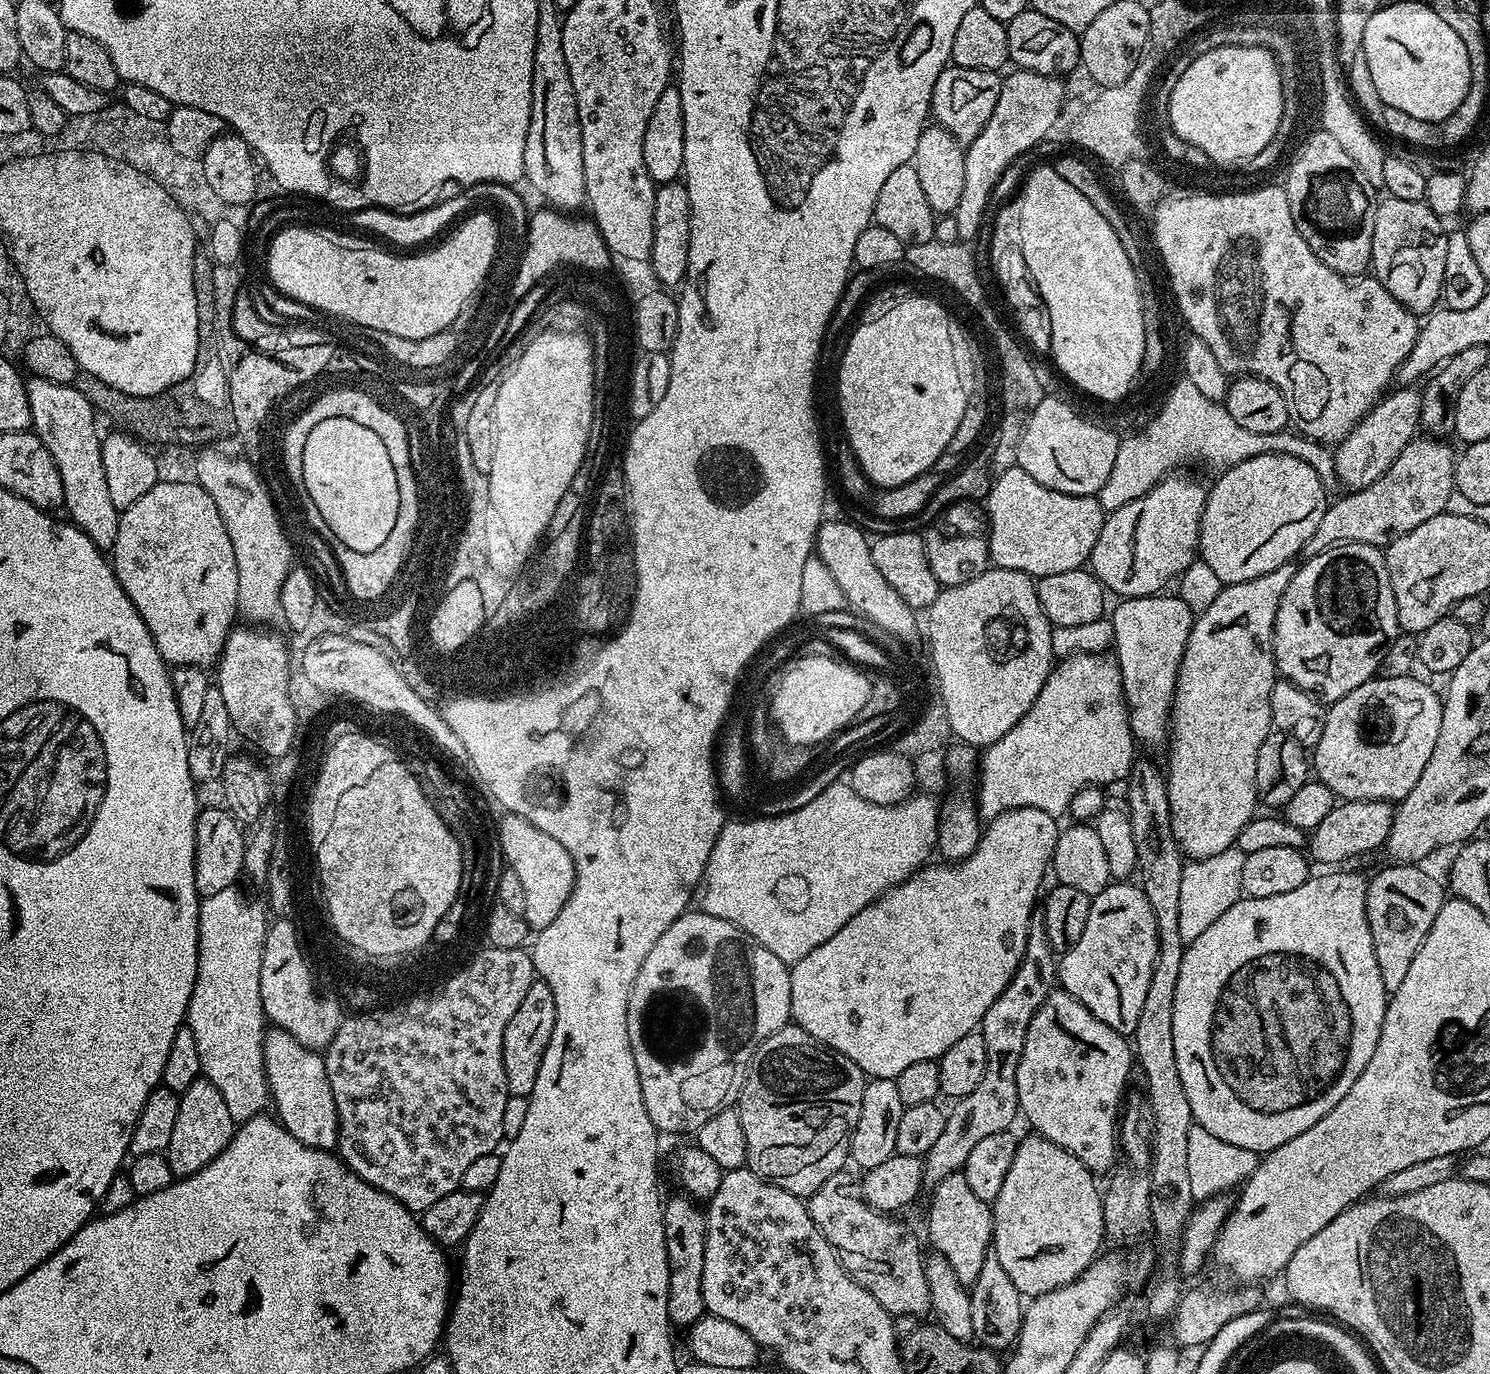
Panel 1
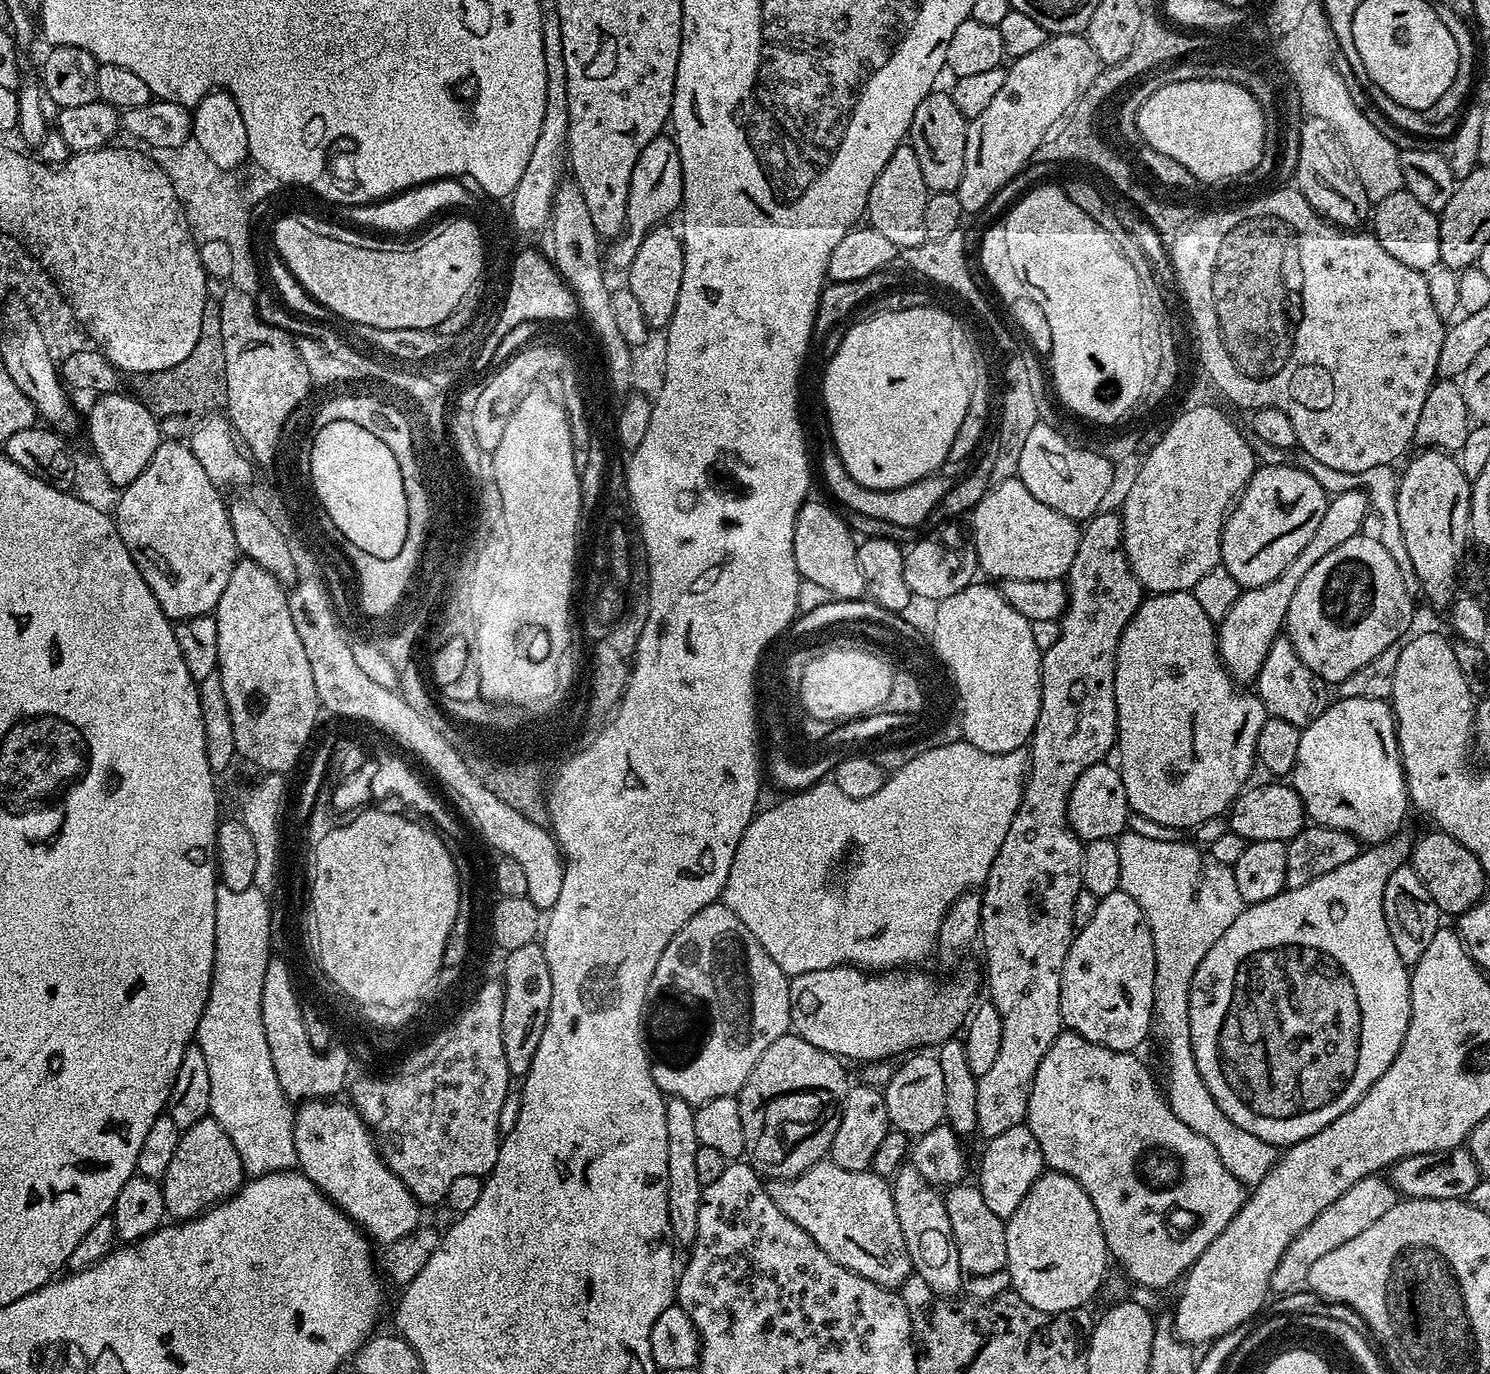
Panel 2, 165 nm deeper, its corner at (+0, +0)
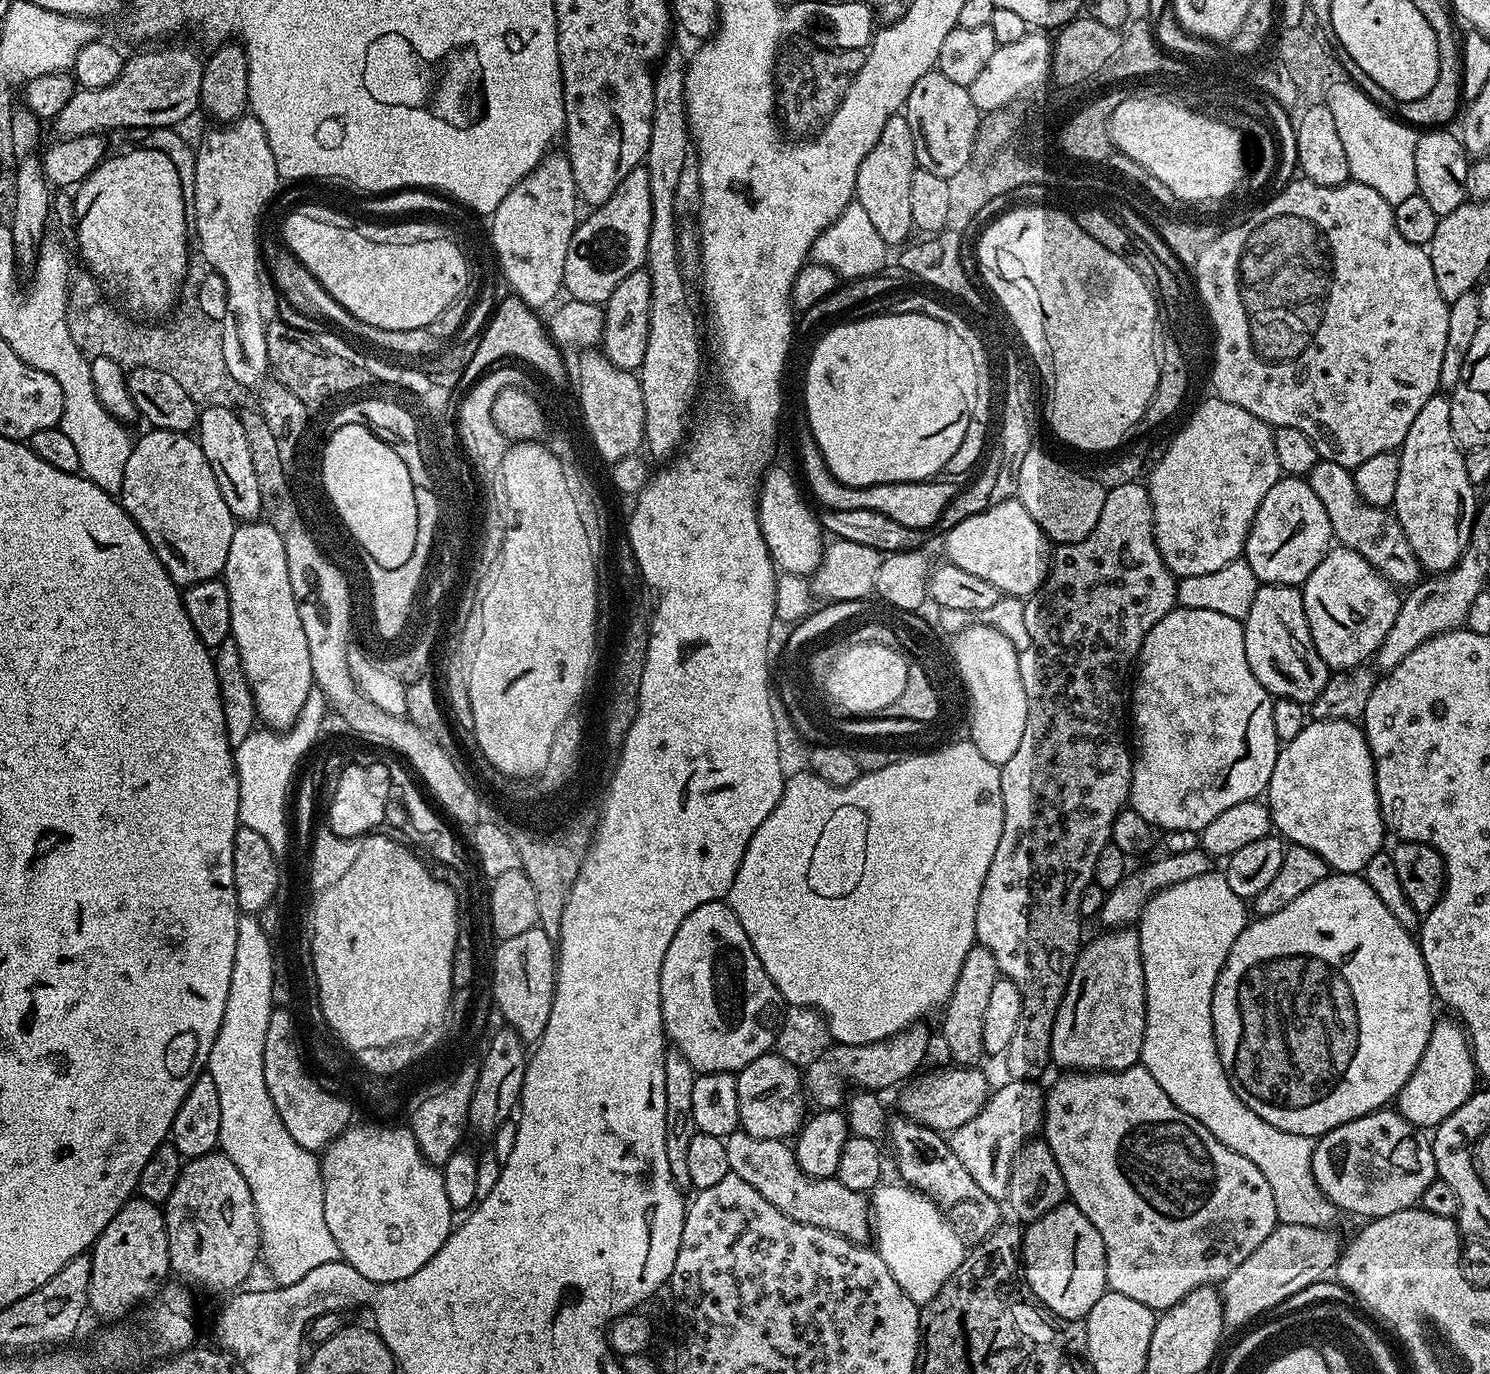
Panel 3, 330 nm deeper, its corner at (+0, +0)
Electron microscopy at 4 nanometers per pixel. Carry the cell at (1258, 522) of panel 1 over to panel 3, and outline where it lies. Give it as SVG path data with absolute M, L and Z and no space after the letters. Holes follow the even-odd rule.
M1285 475L1278 482L1274 482L1274 486L1270 486L1270 491L1266 493L1266 498L1262 498L1262 506L1258 506L1258 514L1254 514L1252 528L1248 531L1242 560L1249 564L1260 584L1300 586L1310 578L1318 562L1322 562L1333 544L1334 537L1326 509L1308 485L1307 479Z

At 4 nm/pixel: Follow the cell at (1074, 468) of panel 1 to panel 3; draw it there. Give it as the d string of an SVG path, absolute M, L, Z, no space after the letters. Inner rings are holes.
M1033 446L1018 466L1018 490L1016 496L1026 506L1030 518L1038 522L1049 541L1057 545L1082 542L1102 514L1102 502L1106 502L1106 489L1091 475L1083 476L1067 468L1060 460L1047 456L1040 446Z

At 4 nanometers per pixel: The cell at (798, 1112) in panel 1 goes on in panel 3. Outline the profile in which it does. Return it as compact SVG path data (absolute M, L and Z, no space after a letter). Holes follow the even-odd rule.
M777 1054L754 1058L750 1066L735 1073L740 1128L754 1138L787 1141L800 1131L805 1119L802 1072Z

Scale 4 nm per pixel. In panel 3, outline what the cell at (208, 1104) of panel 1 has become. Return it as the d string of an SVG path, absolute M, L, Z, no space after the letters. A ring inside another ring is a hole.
M219 1150L191 1157L181 1167L178 1182L174 1182L174 1190L162 1211L171 1271L189 1280L184 1281L189 1285L197 1284L208 1292L235 1293L260 1256L254 1198L246 1178L242 1178L242 1170Z

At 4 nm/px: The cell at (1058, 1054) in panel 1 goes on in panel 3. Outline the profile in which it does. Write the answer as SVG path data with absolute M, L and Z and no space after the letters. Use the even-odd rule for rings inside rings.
M1137 1066L1127 1068L1121 1072L1082 1072L1072 1070L1061 1076L1064 1077L1052 1089L1050 1087L1047 1089L1044 1098L1042 1136L1050 1146L1054 1158L1058 1162L1058 1170L1062 1170L1062 1178L1066 1182L1066 1190L1068 1191L1071 1203L1076 1204L1078 1210L1082 1210L1082 1214L1086 1214L1086 1218L1090 1218L1090 1222L1094 1222L1094 1230L1098 1230L1098 1234L1102 1234L1102 1242L1106 1246L1108 1288L1111 1291L1118 1294L1126 1294L1126 1298L1134 1298L1134 1302L1142 1302L1142 1306L1153 1309L1157 1313L1165 1312L1170 1306L1182 1302L1182 1298L1186 1298L1194 1290L1205 1286L1219 1285L1234 1270L1238 1270L1238 1266L1242 1266L1242 1262L1246 1262L1246 1258L1250 1258L1250 1254L1254 1254L1254 1250L1258 1250L1258 1246L1262 1246L1262 1242L1266 1242L1266 1238L1270 1238L1270 1234L1278 1227L1278 1221L1276 1218L1276 1207L1274 1206L1274 1190L1270 1190L1270 1182L1266 1182L1262 1170L1258 1170L1258 1166L1254 1166L1254 1162L1250 1162L1250 1158L1242 1158L1242 1154L1234 1154L1234 1150L1222 1146L1222 1142L1218 1142L1218 1138L1214 1138L1214 1134L1210 1134L1210 1130L1206 1130L1206 1126L1202 1126L1202 1122L1198 1122L1198 1118L1190 1118L1190 1114L1178 1110L1174 1106L1174 1102L1170 1102L1170 1098L1166 1098L1166 1090L1162 1090L1162 1086L1158 1086L1158 1082L1154 1082L1154 1074L1150 1074L1142 1066Z

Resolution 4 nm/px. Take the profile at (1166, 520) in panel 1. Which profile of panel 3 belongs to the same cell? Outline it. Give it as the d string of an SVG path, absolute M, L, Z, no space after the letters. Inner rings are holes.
M1219 398L1204 400L1192 412L1184 429L1168 444L1160 461L1146 479L1150 502L1154 510L1154 538L1162 554L1162 562L1177 578L1211 574L1227 564L1239 561L1244 554L1248 531L1252 528L1254 514L1262 506L1262 498L1274 482L1282 479L1278 466L1278 453L1274 450L1273 427Z

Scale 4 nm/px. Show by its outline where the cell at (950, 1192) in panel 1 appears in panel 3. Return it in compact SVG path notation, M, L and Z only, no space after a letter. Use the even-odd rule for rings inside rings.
M978 942L972 945L970 954L962 962L962 971L958 974L958 982L954 982L954 990L950 994L948 1003L942 1009L944 1021L940 1024L940 1032L944 1035L944 1044L948 1047L948 1052L952 1055L951 1063L956 1066L976 1066L981 1063L980 1059L985 1059L986 1053L982 1046L982 1021L986 1015L988 999L993 990L994 982L998 982L1002 977L998 970L998 962L994 962L994 954L986 946Z

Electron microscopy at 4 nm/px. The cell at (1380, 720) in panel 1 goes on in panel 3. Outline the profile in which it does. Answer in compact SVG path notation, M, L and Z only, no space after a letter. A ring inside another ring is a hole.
M1312 720L1298 738L1281 747L1266 793L1273 829L1288 844L1306 846L1328 863L1333 873L1363 873L1366 862L1384 847L1386 829L1376 793L1376 775L1363 727L1351 720Z

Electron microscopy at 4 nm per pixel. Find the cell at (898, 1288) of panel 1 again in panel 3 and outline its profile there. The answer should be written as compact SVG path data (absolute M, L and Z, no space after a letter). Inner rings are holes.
M743 1130L731 1132L724 1140L726 1146L726 1159L730 1161L730 1173L733 1176L742 1178L770 1202L770 1206L782 1210L786 1218L794 1218L794 1222L802 1222L806 1226L818 1226L822 1230L830 1230L834 1234L842 1234L842 1238L852 1241L853 1244L867 1245L874 1232L874 1220L870 1215L870 1200L863 1192L855 1192L842 1186L835 1178L814 1178L806 1175L800 1169L796 1161L796 1153L791 1143L782 1140L771 1140L770 1138L754 1138Z

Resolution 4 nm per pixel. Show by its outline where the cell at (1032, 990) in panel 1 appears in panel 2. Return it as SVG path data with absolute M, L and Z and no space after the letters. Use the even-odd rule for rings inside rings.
M1101 510L1083 525L1080 541L1078 542L1078 554L1074 554L1074 562L1070 566L1066 577L1068 589L1068 605L1064 615L1058 623L1060 633L1054 646L1042 653L1040 657L1040 673L1042 674L1042 706L1038 710L1038 722L1032 731L1030 741L1030 759L1028 761L1028 778L1024 781L1024 793L1020 799L1018 810L1014 814L1014 822L1010 822L1010 830L1006 830L1006 838L1002 842L1002 850L998 850L998 858L990 866L988 880L982 886L982 922L980 923L979 943L984 944L984 968L988 971L988 996L987 999L998 1010L1002 1018L1002 1047L998 1050L998 1058L994 1066L986 1070L976 1082L978 1086L978 1114L976 1115L976 1127L979 1135L991 1138L1002 1134L1002 1130L1010 1130L1010 1126L1018 1126L1028 1119L1028 1095L1034 1086L1034 1074L1042 1062L1044 1055L1050 1046L1056 1041L1056 1037L1062 1031L1062 1021L1059 1014L1060 1006L1060 975L1062 966L1066 962L1066 954L1072 945L1072 937L1078 929L1074 922L1074 902L1082 891L1080 879L1082 878L1082 858L1084 857L1084 844L1080 837L1074 834L1074 830L1068 825L1068 799L1074 782L1090 766L1101 763L1108 751L1117 747L1116 742L1116 703L1114 702L1114 670L1116 669L1116 651L1118 642L1126 630L1126 626L1134 618L1134 614L1140 608L1140 601L1145 599L1145 589L1138 582L1138 578L1130 570L1128 559L1124 553L1124 526L1119 515L1116 516L1107 510Z

